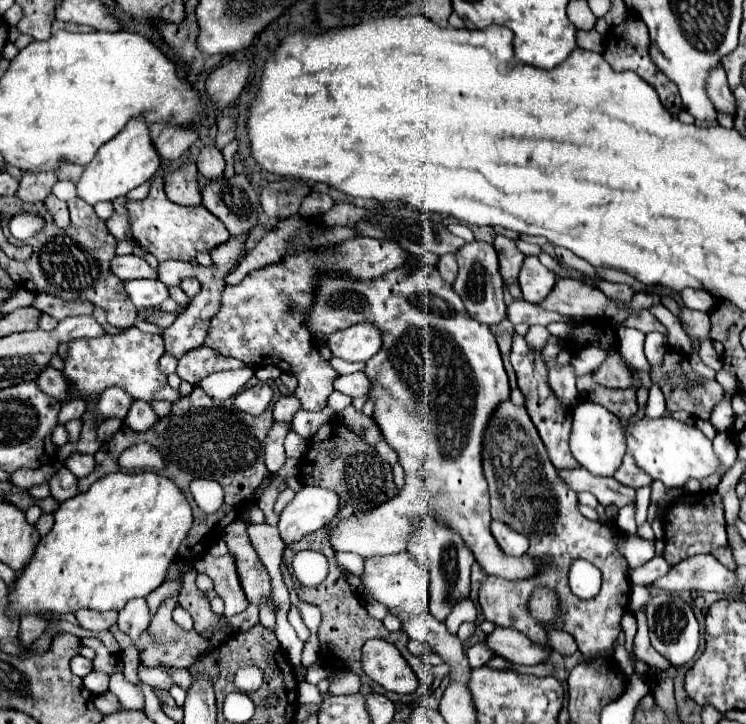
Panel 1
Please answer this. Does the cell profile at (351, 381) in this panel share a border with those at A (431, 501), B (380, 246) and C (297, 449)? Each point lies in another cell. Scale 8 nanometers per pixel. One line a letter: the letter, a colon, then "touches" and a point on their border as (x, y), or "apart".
A: touches (369, 381)
B: touches (333, 382)
C: apart

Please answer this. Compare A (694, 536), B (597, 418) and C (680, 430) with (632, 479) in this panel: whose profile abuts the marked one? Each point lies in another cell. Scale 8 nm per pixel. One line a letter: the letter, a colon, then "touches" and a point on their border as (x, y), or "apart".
A: apart
B: touches (619, 464)
C: touches (638, 467)

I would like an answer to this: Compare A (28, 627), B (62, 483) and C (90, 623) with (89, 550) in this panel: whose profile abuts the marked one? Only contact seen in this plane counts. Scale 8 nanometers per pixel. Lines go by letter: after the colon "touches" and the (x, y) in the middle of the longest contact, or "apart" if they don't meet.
A: touches (33, 615)
B: touches (69, 498)
C: touches (97, 610)

